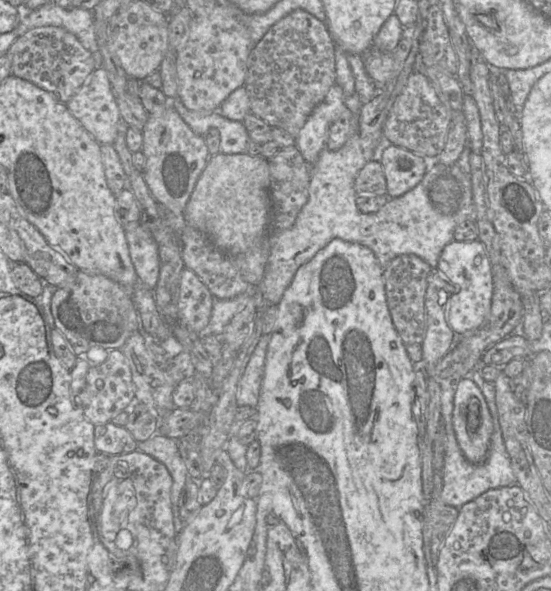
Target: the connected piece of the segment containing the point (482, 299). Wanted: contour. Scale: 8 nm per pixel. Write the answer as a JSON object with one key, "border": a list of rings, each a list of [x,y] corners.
{"border":[[[453,239],[443,248],[437,264],[437,269],[455,286],[455,293],[447,297],[445,308],[446,320],[456,335],[465,334],[479,328],[488,319],[491,311],[494,291],[492,267],[484,244],[478,240],[457,241]]]}

